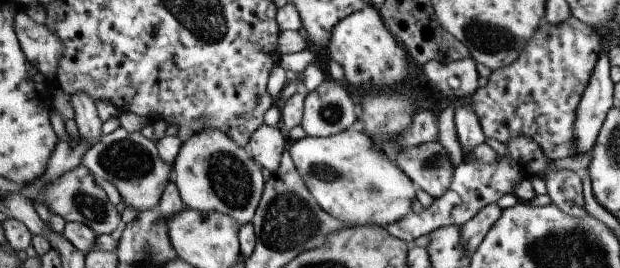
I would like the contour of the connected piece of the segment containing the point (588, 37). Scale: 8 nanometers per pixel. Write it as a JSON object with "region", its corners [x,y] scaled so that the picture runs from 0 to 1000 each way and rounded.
{"region":[[[926,60],[903,93],[890,93],[877,78],[873,112],[855,146],[848,183],[842,190],[840,216],[827,246],[794,265],[784,321],[774,325],[756,369],[765,422],[774,444],[782,507],[787,519],[798,515],[816,545],[832,511],[861,519],[871,541],[877,578],[890,601],[929,582],[932,552],[926,466],[931,455],[931,414],[956,287],[968,190],[971,190],[971,131],[952,86],[942,86]]]}

